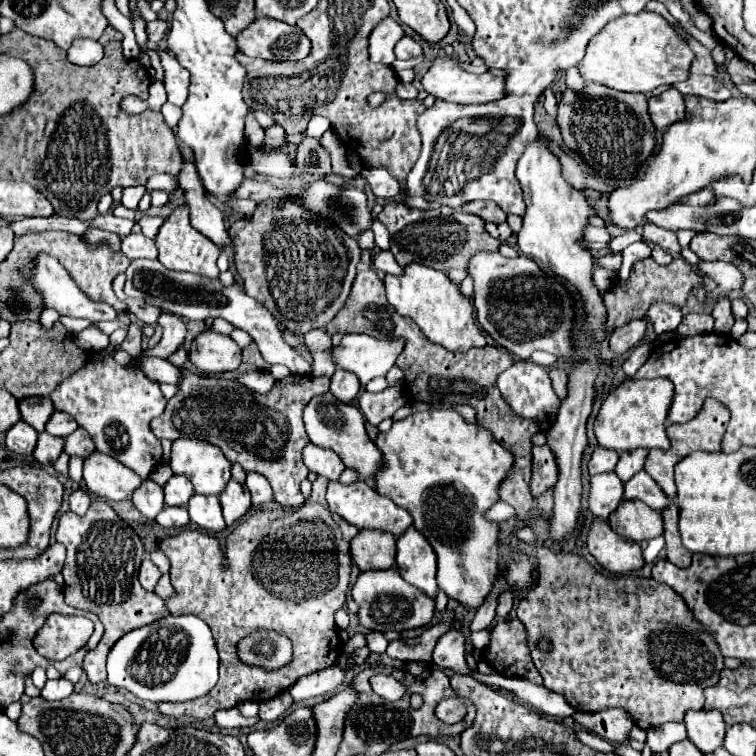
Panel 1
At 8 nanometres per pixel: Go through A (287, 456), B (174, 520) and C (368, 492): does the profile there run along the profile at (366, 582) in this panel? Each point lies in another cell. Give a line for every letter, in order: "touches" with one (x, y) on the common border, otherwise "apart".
A: apart
B: apart
C: apart

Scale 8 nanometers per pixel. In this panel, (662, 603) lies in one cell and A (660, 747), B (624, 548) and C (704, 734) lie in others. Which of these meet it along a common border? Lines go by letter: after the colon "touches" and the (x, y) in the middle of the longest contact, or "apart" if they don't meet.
A: touches (664, 724)
B: touches (617, 575)
C: touches (691, 709)

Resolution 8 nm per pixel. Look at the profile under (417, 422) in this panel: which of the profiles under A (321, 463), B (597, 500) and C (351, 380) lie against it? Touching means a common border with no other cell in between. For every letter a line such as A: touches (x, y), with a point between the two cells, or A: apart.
A: apart
B: apart
C: apart

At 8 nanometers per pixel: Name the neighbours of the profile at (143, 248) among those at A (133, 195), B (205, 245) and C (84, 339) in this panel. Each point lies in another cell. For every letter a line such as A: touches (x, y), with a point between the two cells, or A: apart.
A: apart
B: touches (157, 249)
C: apart

